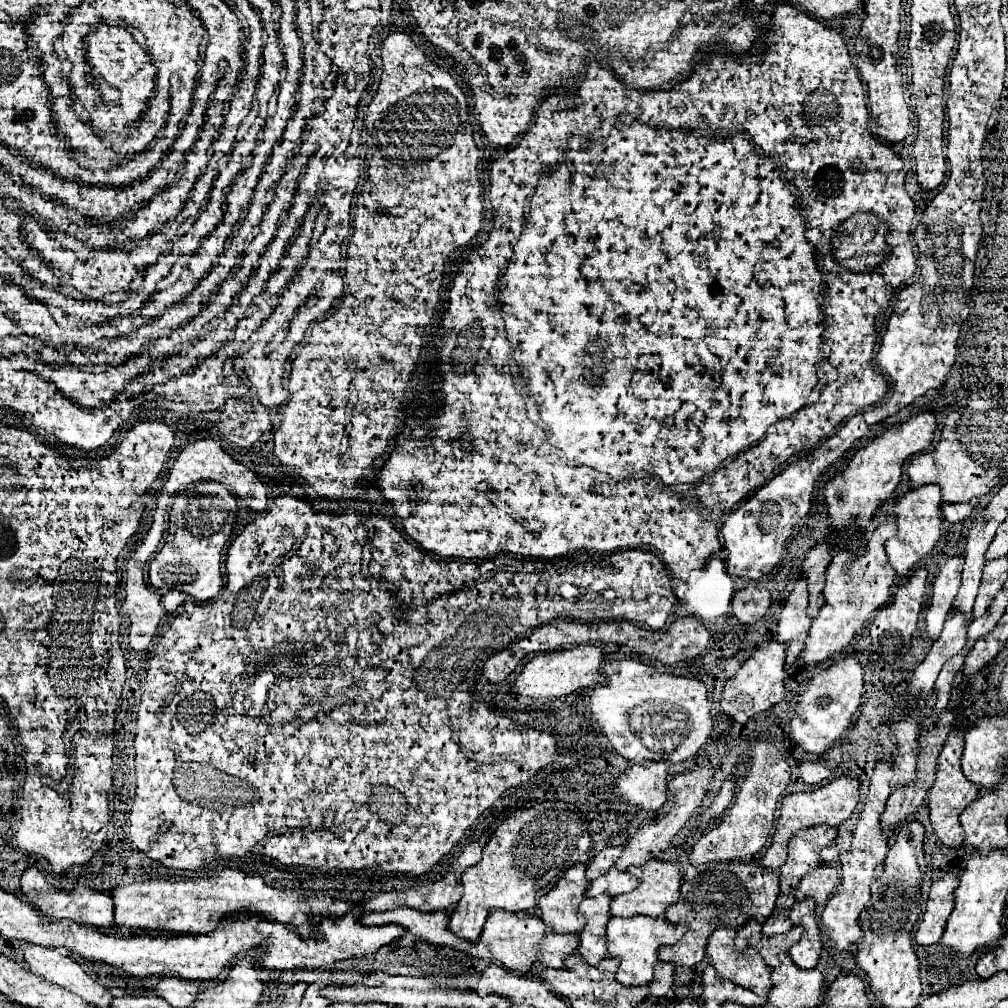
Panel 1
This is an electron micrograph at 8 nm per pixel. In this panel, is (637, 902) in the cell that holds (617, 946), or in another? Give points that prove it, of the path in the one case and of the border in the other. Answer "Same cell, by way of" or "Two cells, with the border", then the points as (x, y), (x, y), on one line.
Two cells, with the border (612, 916), (632, 917), (633, 915), (644, 915), (655, 918), (665, 914)

